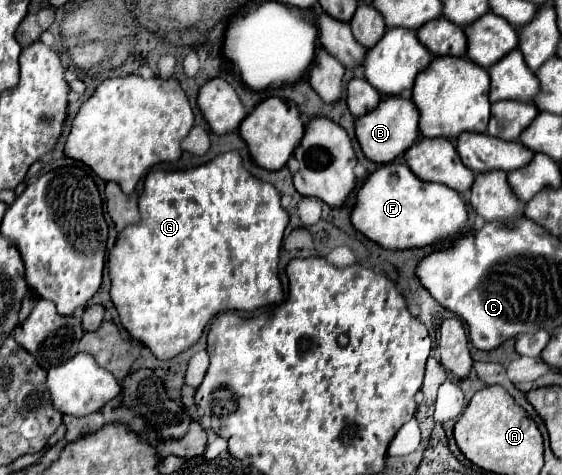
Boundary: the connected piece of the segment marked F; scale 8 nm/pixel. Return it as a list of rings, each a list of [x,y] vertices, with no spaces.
[[[391,162],[377,168],[363,182],[357,192],[357,204],[353,208],[351,222],[369,240],[389,250],[433,246],[471,230],[467,204],[459,192],[443,184],[421,182],[409,170],[409,166],[401,162]]]

